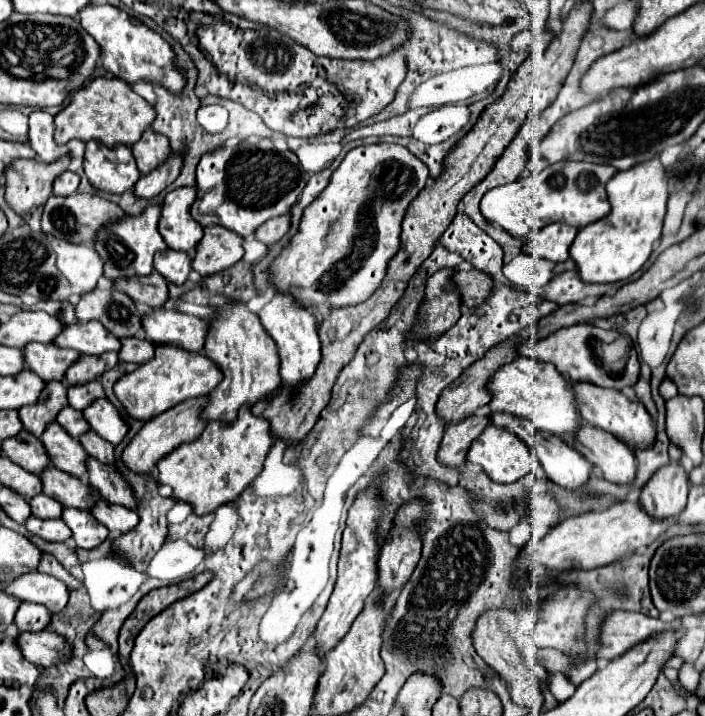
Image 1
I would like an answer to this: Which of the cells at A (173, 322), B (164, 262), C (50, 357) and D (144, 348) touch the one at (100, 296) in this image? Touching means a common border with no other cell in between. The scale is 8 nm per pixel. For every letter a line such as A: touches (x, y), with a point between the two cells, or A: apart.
A: touches (142, 324)
B: apart
C: apart
D: touches (130, 336)

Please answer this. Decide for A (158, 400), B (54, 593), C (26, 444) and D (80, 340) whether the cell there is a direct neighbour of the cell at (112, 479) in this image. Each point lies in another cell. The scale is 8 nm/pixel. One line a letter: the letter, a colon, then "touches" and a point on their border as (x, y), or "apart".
A: apart
B: apart
C: apart
D: apart

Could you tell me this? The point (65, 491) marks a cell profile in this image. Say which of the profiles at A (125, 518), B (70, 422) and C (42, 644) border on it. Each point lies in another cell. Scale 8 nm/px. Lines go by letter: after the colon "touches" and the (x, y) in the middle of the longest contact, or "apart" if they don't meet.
A: touches (92, 499)
B: apart
C: apart

